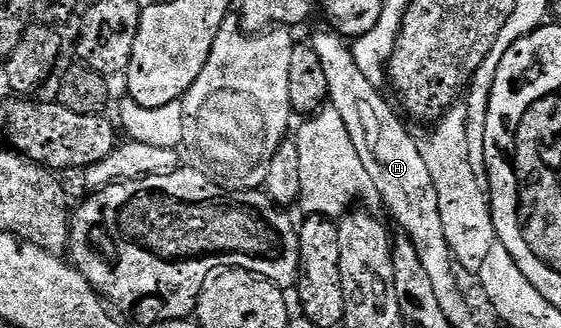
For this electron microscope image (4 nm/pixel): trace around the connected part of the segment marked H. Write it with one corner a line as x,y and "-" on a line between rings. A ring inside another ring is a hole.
324,31
311,39
311,45
327,76
330,105
335,107
345,122
347,132
360,154
361,163
372,181
374,193
383,197
388,212
411,237
408,238
409,245
419,257
418,269
425,276
429,276
430,291
437,304
445,304
445,298
457,293
461,289
461,283
455,279
451,249
445,240
445,228
441,224
439,193
433,184
433,176
422,159
420,143
411,139
398,111
391,108
383,98
384,95
371,86
359,71
346,41
334,31

